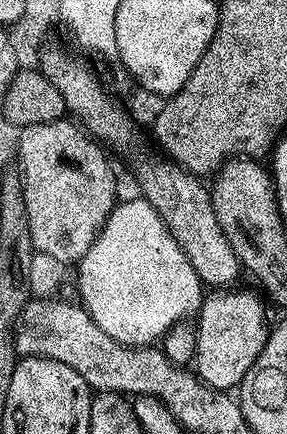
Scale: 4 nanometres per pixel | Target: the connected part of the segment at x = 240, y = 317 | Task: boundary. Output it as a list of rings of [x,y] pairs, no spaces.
[[[215,289],[204,294],[203,303],[197,312],[199,324],[193,327],[196,341],[194,374],[207,387],[224,393],[240,386],[266,345],[269,334],[269,324],[267,325],[267,319],[263,316],[264,300],[258,294],[236,294],[234,291]]]

